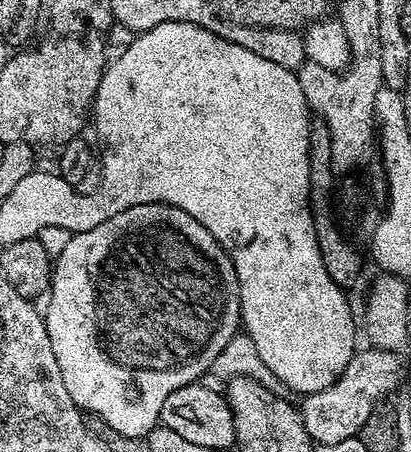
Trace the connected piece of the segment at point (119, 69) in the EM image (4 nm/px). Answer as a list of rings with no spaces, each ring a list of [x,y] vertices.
[[[162,22],[162,26],[154,26],[149,32],[139,33],[121,52],[124,53],[113,64],[111,61],[105,67],[104,77],[96,91],[96,101],[92,103],[92,111],[90,113],[94,124],[96,120],[96,132],[100,135],[101,142],[104,143],[104,173],[100,176],[100,185],[97,186],[96,193],[93,196],[84,196],[81,200],[76,200],[73,203],[71,202],[70,206],[66,206],[68,234],[94,230],[94,226],[102,226],[102,222],[110,222],[110,218],[114,218],[114,214],[122,214],[122,210],[130,210],[130,206],[138,206],[139,204],[169,204],[178,210],[186,210],[186,214],[190,214],[190,218],[202,222],[202,226],[206,226],[206,230],[210,230],[210,234],[214,234],[214,238],[218,243],[231,255],[234,262],[234,270],[238,274],[238,286],[240,287],[240,318],[242,328],[247,336],[254,338],[254,347],[258,350],[258,354],[261,355],[262,362],[266,362],[266,366],[270,366],[270,370],[274,370],[274,374],[284,384],[285,389],[292,391],[293,388],[294,391],[300,392],[299,394],[326,390],[326,386],[330,386],[343,374],[350,362],[350,358],[358,350],[358,343],[356,344],[358,320],[357,317],[356,320],[352,317],[352,308],[348,305],[347,298],[344,297],[347,296],[345,289],[337,286],[334,278],[330,278],[330,273],[326,271],[326,262],[322,262],[322,250],[318,250],[318,238],[314,234],[314,218],[312,217],[312,203],[310,202],[310,158],[308,157],[310,138],[308,137],[307,129],[310,123],[310,109],[306,102],[306,94],[302,94],[299,75],[291,68],[283,68],[275,62],[269,62],[267,58],[261,58],[259,54],[254,54],[242,46],[234,46],[234,42],[230,42],[226,38],[218,38],[218,34],[214,34],[202,26],[194,26],[190,22]]]

